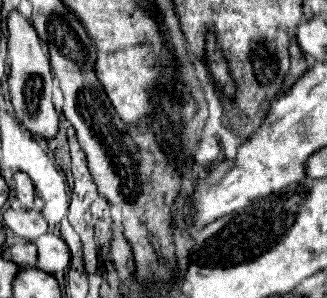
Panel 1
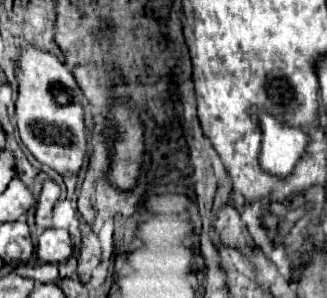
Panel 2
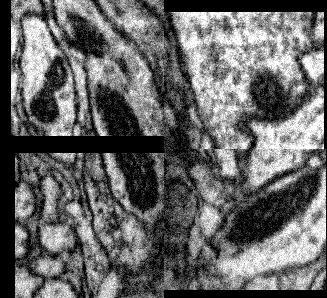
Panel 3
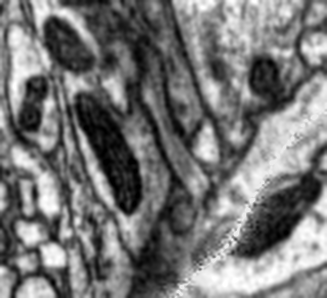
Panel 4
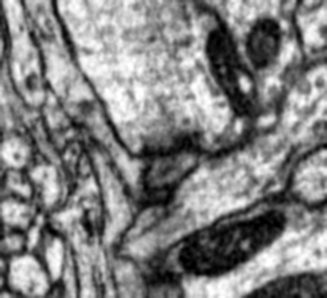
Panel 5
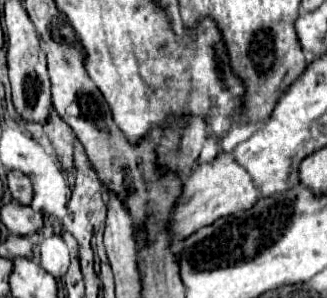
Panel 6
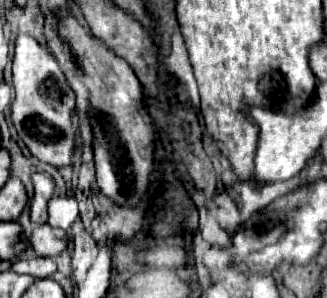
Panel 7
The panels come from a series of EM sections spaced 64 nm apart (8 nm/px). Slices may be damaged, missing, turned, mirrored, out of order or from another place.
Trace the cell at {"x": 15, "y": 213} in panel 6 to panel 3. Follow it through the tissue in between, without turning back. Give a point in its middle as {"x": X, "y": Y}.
{"x": 54, "y": 237}

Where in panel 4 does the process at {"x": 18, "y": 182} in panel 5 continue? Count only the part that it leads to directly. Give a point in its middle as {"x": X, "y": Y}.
{"x": 27, "y": 192}

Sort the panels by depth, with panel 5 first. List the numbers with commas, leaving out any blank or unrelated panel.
5, 6, 1, 4, 3, 7, 2

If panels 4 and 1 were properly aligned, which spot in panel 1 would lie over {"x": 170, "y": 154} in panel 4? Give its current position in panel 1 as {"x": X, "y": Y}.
{"x": 173, "y": 150}

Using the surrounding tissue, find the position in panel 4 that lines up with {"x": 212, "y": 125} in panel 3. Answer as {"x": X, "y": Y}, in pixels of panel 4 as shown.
{"x": 213, "y": 117}

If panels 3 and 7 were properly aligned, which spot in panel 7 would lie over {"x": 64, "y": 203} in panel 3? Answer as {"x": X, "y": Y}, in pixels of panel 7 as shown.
{"x": 50, "y": 199}

